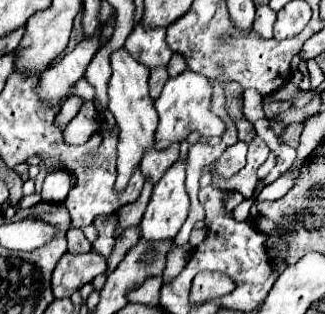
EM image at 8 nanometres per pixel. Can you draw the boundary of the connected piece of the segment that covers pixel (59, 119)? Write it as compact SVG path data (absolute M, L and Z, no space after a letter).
M72 95L68 97L61 107L60 114L58 113L56 117L55 125L62 130L65 129L71 119L77 115L83 103L84 101L78 96Z

